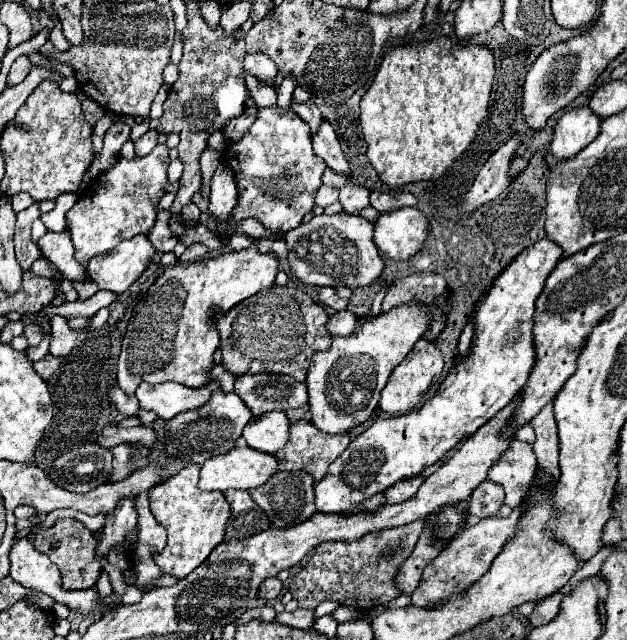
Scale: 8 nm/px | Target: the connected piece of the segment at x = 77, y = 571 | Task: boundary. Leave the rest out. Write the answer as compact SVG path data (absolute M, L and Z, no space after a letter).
M61 518L51 528L39 530L37 538L35 538L35 548L39 552L47 554L49 560L59 566L61 576L63 576L63 588L67 588L67 590L85 590L85 588L95 586L95 582L101 574L101 566L93 558L95 546L97 546L97 540L91 534L91 530L87 530L85 524L75 518Z

